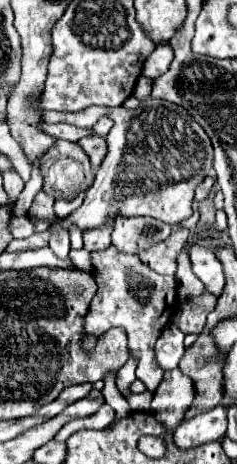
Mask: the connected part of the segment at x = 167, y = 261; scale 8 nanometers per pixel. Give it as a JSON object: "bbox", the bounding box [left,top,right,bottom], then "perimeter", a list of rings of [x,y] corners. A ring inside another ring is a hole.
{"bbox":[138,229,190,275],"perimeter":[[[172,229],[168,239],[152,245],[150,249],[139,251],[138,257],[158,274],[175,275],[178,253],[186,245],[188,237],[190,237],[188,229]]]}

